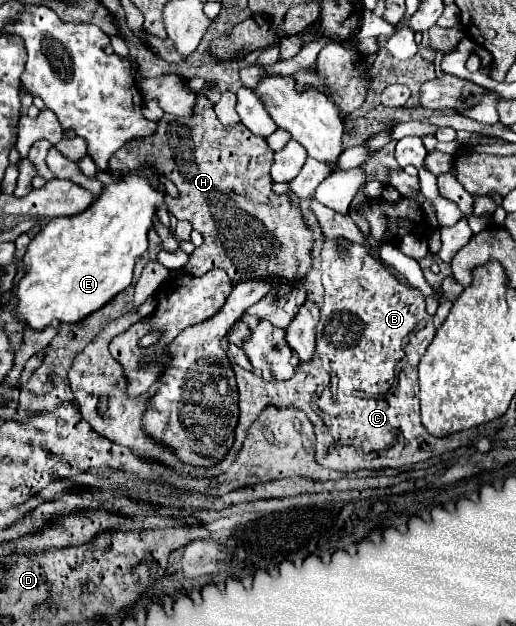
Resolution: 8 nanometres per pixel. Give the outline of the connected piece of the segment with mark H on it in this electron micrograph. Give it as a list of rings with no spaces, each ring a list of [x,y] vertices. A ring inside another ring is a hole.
[[[198,95],[194,103],[192,117],[174,117],[164,115],[158,121],[158,129],[150,137],[140,137],[128,141],[122,149],[118,149],[108,163],[110,171],[128,171],[136,167],[136,161],[154,161],[154,169],[160,171],[178,187],[180,199],[168,201],[168,211],[176,219],[186,219],[204,235],[204,243],[194,249],[184,271],[188,275],[204,275],[210,269],[224,269],[232,281],[266,277],[272,279],[272,285],[280,283],[280,277],[288,279],[288,283],[306,277],[310,271],[310,247],[312,235],[308,233],[298,205],[290,201],[288,195],[272,193],[270,167],[274,163],[274,151],[268,147],[264,137],[250,133],[242,123],[222,125],[214,113],[214,103],[206,95]]]

